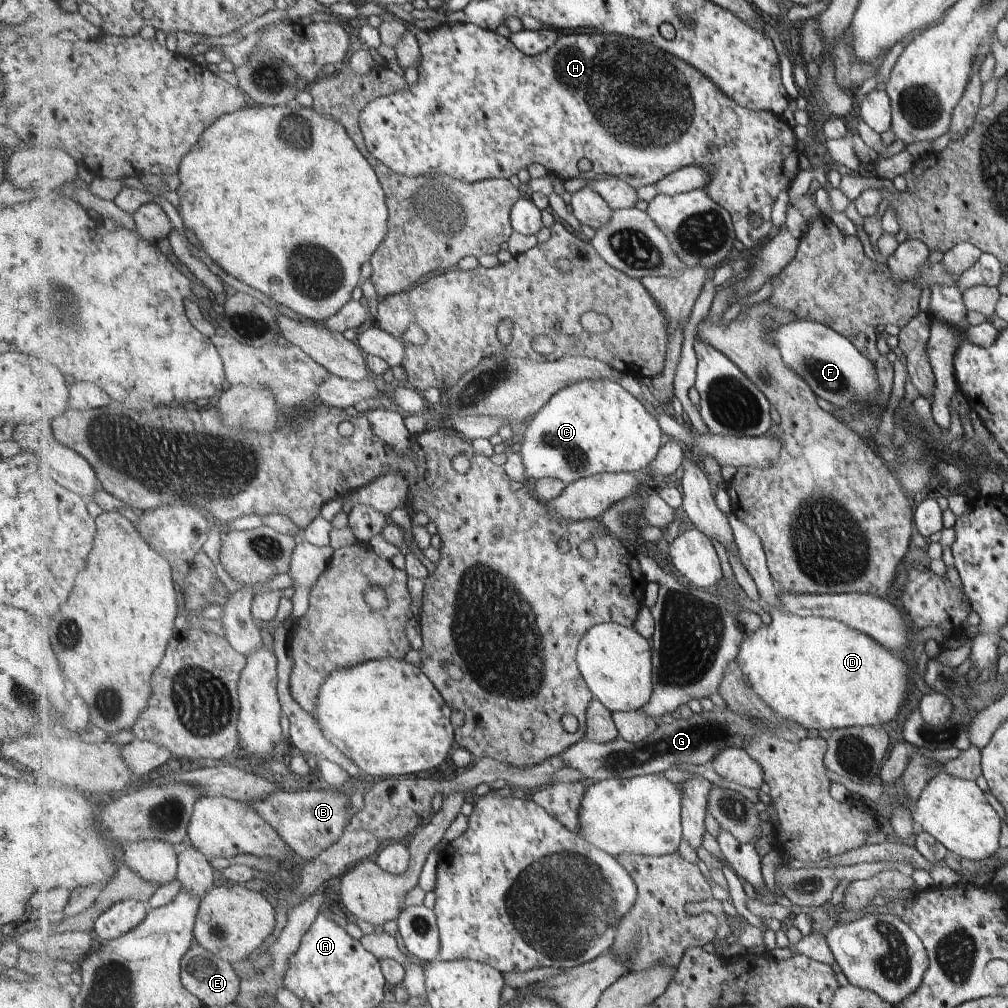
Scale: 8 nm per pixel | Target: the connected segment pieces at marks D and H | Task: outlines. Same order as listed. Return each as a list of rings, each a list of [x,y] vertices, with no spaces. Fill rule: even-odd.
[[[726,550],[728,563],[734,577],[744,592],[758,607],[771,617],[771,623],[763,626],[757,634],[745,637],[737,662],[743,670],[743,676],[749,686],[766,702],[768,709],[773,708],[777,716],[783,716],[791,722],[799,722],[807,730],[831,730],[853,726],[881,726],[895,718],[901,704],[906,698],[908,685],[908,668],[905,660],[896,658],[893,651],[889,651],[875,638],[865,632],[851,628],[849,624],[824,617],[801,617],[788,612],[781,612],[775,607],[761,601],[758,587],[751,574],[742,562],[740,553],[735,550]]]
[[[446,22],[428,32],[416,31],[416,36],[422,54],[417,82],[409,84],[409,88],[403,92],[369,102],[360,115],[360,127],[368,152],[397,174],[411,177],[419,177],[421,174],[427,174],[427,176],[449,174],[462,182],[475,183],[486,179],[509,180],[519,170],[528,170],[535,163],[540,163],[547,168],[548,172],[564,181],[580,178],[587,182],[593,179],[594,175],[604,174],[621,178],[633,188],[643,188],[647,185],[657,185],[663,178],[668,178],[683,168],[701,166],[711,174],[711,182],[705,186],[707,194],[731,214],[737,238],[745,248],[756,252],[776,232],[771,220],[771,212],[773,212],[777,196],[782,190],[789,190],[791,180],[794,180],[802,170],[801,153],[797,149],[797,138],[789,116],[776,116],[773,112],[755,111],[742,106],[727,92],[723,92],[707,74],[699,72],[699,68],[695,68],[687,60],[677,58],[675,54],[665,54],[665,50],[659,50],[653,44],[647,44],[629,36],[625,38],[621,35],[597,32],[596,34],[561,36],[555,46],[535,56],[524,54],[509,37],[499,36],[497,32],[484,30],[471,23],[449,24]],[[583,159],[591,162],[592,168],[587,172],[579,170],[579,162]],[[751,216],[759,216],[759,218],[763,216],[765,224],[761,228],[755,228],[751,224]]]

